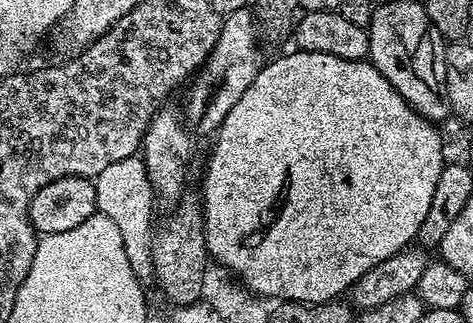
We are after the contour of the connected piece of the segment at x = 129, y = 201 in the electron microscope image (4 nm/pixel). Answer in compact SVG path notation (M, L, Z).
M137 155L119 159L119 163L111 163L111 167L106 167L95 178L95 184L97 186L97 212L107 215L107 219L111 219L115 227L119 227L119 235L123 235L123 247L127 247L127 260L131 263L131 271L135 271L135 275L141 282L152 282L154 280L153 201L155 202L155 194L145 171L144 160Z

